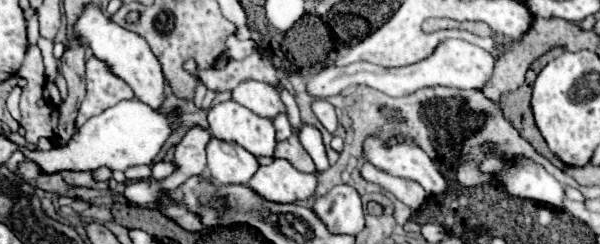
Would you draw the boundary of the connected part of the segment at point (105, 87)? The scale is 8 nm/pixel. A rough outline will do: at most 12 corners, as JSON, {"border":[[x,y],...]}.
{"border":[[96,56],[86,60],[88,94],[76,128],[122,100],[136,98]]}

